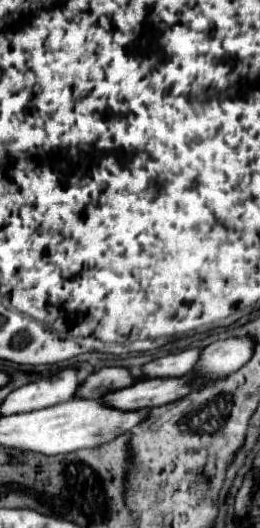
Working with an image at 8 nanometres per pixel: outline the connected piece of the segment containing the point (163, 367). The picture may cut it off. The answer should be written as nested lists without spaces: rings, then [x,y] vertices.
[[[186,350],[178,354],[168,354],[162,358],[156,358],[140,368],[140,380],[148,378],[178,378],[184,376],[196,366],[200,356],[200,350]]]

